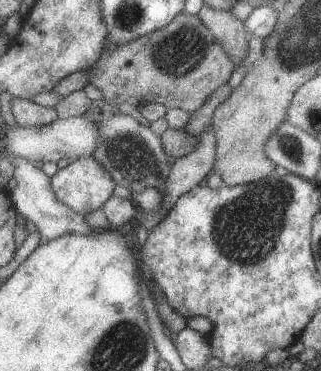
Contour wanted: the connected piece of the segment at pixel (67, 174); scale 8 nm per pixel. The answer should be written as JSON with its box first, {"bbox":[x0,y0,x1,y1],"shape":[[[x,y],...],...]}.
{"bbox":[50,156,114,217],"shape":[[[92,156],[74,159],[50,177],[54,196],[83,217],[101,208],[112,196],[114,185],[110,174]]]}

